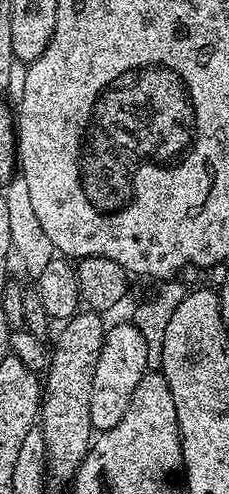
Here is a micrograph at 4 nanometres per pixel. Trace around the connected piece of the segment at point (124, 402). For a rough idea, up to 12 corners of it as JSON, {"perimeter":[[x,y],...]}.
{"perimeter":[[132,323],[110,325],[92,379],[92,423],[116,427],[148,371]]}

